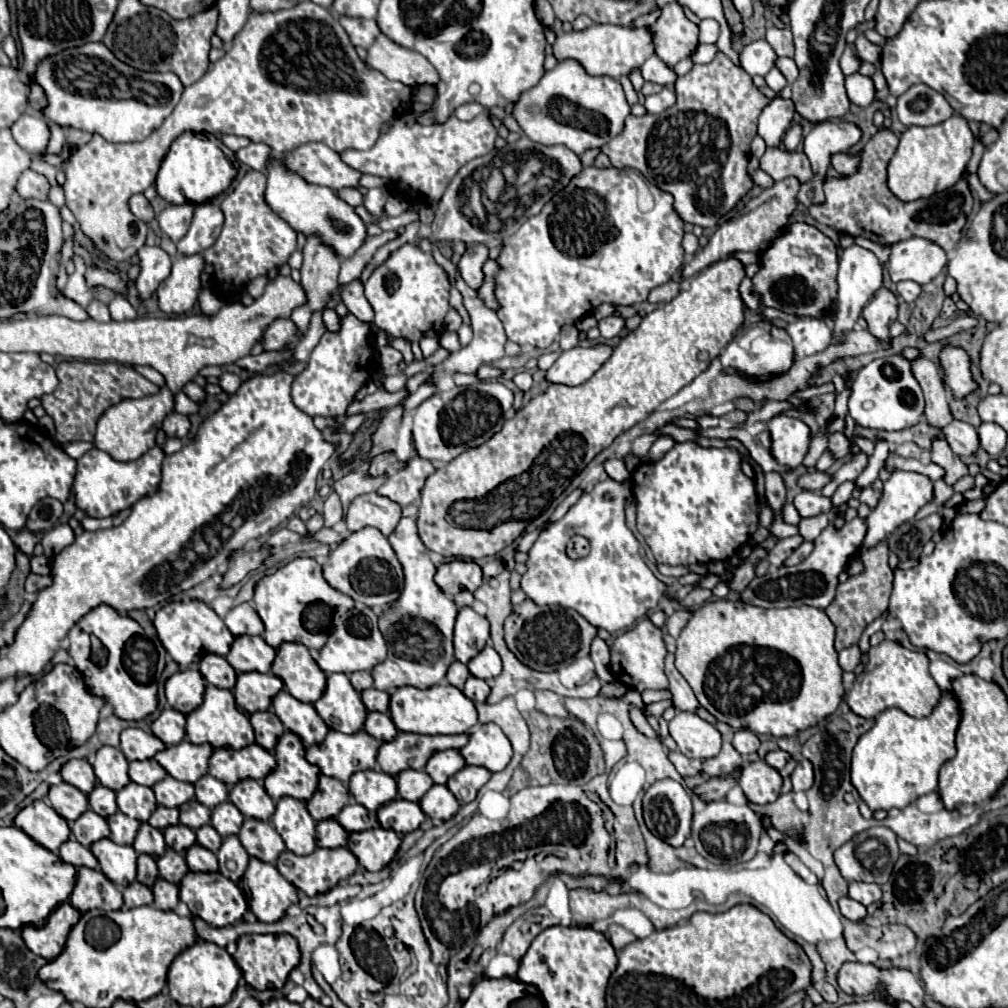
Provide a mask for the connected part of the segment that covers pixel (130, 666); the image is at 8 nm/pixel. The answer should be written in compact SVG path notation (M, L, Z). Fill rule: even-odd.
M98 605L98 609L86 613L86 617L70 629L68 637L70 655L86 687L94 695L110 701L120 719L140 721L154 713L158 705L158 677L166 657L166 649L158 637L148 637L132 617L110 609L110 605Z

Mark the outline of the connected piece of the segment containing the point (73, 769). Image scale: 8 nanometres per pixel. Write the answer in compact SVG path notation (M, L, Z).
M70 759L62 765L60 775L66 783L78 787L82 793L90 793L96 785L96 775L86 759Z

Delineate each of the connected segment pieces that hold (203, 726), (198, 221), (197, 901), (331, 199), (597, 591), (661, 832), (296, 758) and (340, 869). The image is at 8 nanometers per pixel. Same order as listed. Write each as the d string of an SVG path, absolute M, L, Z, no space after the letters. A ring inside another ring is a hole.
M206 685L202 705L186 715L186 739L196 745L210 743L214 749L218 749L218 747L242 749L254 741L254 729L250 725L248 715L236 707L234 695L228 689L218 689L214 685Z
M214 203L196 205L194 219L192 219L188 233L184 235L184 239L180 239L176 243L178 253L196 255L196 253L206 251L218 239L218 233L222 231L222 221L224 221L224 217L222 217L222 211L218 205L214 205Z
M188 871L186 877L182 877L180 885L180 901L184 901L194 917L204 919L212 927L226 927L232 925L234 921L242 919L242 915L248 911L248 903L244 893L238 889L234 881L228 877L222 877L222 873L196 873Z
M270 155L266 171L266 205L270 205L270 209L278 217L282 217L282 221L286 221L294 231L304 233L306 237L316 235L320 237L320 241L326 241L326 245L330 245L330 249L334 249L340 259L350 259L366 239L366 227L354 213L354 207L346 205L346 201L342 201L334 189L308 183L292 169L286 169L286 165L282 165L282 155Z
M606 479L598 483L590 493L582 493L582 497L568 509L568 513L552 523L542 535L536 539L536 543L528 551L526 561L526 573L520 579L522 591L536 603L536 605L560 605L576 609L590 625L602 627L610 633L626 629L634 625L640 617L644 617L650 609L658 605L658 601L668 591L666 583L654 577L654 573L648 569L644 559L638 553L638 539L632 535L632 531L626 527L624 517L624 503L630 495L630 481L616 483L612 479ZM572 535L582 535L590 541L590 553L582 559L570 559L566 555L566 545Z
M672 779L652 783L644 793L644 821L658 839L672 847L682 847L690 835L692 821L692 799L688 791Z
M286 731L276 743L276 769L266 775L266 791L278 801L280 797L294 797L308 801L316 787L320 769L310 765L304 757L304 745L296 733Z
M338 847L338 849L316 849L310 855L294 855L290 851L282 851L278 861L276 861L276 869L282 873L284 879L288 879L294 887L298 887L300 891L304 891L306 895L316 895L316 893L324 893L328 889L332 889L334 885L338 885L338 881L348 879L358 867L356 857L346 849L346 847Z

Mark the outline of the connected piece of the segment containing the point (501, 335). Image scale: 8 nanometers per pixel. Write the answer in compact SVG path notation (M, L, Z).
M456 275L456 283L454 283L454 285L456 285L456 289L462 293L462 297L464 297L464 307L466 307L468 313L470 313L472 329L474 329L474 339L472 339L472 343L470 343L468 347L464 347L464 349L452 353L442 365L434 367L432 379L430 379L432 383L438 383L444 375L452 375L452 373L456 373L456 371L458 371L458 373L474 373L480 365L492 363L492 361L496 361L496 359L502 359L502 357L504 357L504 345L506 345L506 341L508 341L508 337L506 337L506 333L504 333L504 327L502 327L502 321L498 319L498 315L496 315L492 309L484 307L484 303L478 299L476 291L470 289L470 287L466 285L466 281L462 281L460 275Z

